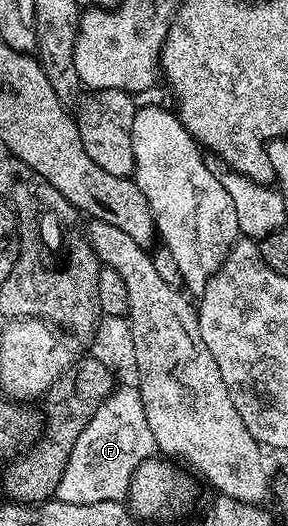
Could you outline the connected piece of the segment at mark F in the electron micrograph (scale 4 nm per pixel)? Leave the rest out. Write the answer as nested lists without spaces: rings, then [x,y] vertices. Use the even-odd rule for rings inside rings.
[[[115,386],[111,395],[96,410],[87,428],[76,437],[76,445],[68,457],[64,477],[56,497],[65,503],[88,505],[96,501],[125,500],[130,494],[130,483],[143,462],[155,454],[152,429],[144,417],[144,401],[137,386]]]

